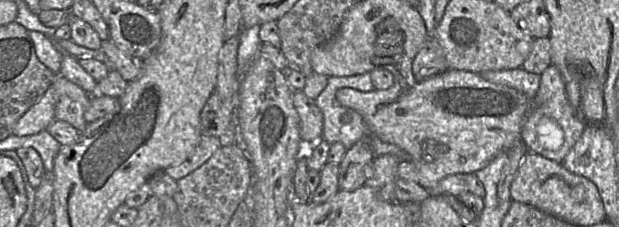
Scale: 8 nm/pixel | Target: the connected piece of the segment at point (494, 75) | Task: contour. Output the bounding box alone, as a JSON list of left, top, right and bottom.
[480,67,541,105]

